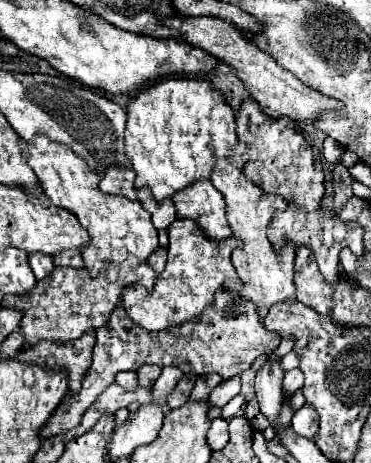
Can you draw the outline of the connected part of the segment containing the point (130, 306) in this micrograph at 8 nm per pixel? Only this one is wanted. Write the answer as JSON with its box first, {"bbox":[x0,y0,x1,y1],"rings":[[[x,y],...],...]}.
{"bbox":[122,219,240,331],"rings":[[[176,219],[168,227],[170,247],[168,247],[168,263],[164,273],[156,279],[152,293],[144,287],[128,287],[122,295],[122,307],[128,317],[146,331],[162,331],[168,327],[178,327],[186,321],[192,321],[202,315],[202,311],[212,305],[214,293],[222,289],[226,277],[236,277],[232,265],[232,251],[240,245],[238,239],[230,237],[228,241],[214,243],[208,241],[202,231],[194,225],[194,221]]]}

